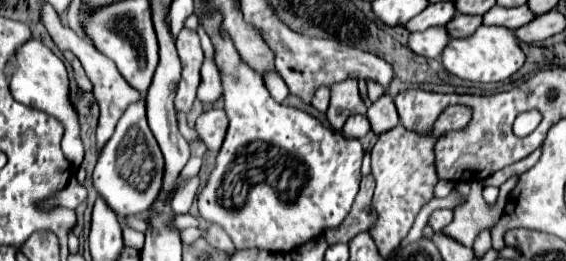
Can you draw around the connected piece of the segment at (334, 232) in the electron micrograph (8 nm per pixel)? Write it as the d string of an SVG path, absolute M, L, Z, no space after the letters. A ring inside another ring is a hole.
M365 175L361 179L361 189L359 189L359 195L357 195L357 199L355 199L349 215L335 229L327 229L325 241L329 245L343 241L343 235L357 235L357 233L367 231L371 227L371 223L375 221L375 213L371 209L373 189L375 189L373 175Z

